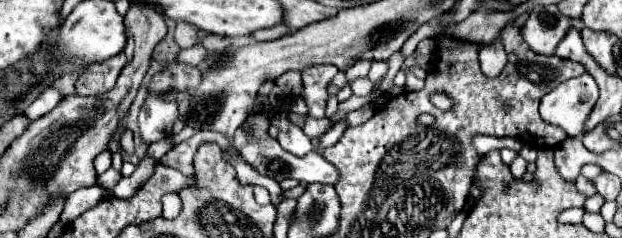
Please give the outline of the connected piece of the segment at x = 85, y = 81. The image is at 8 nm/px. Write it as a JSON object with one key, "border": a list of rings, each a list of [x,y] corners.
{"border":[[[118,53],[110,59],[100,61],[100,63],[88,65],[76,81],[76,93],[78,95],[108,93],[114,87],[116,79],[118,79],[118,73],[122,71],[124,65],[126,65],[126,55],[124,53]]]}

